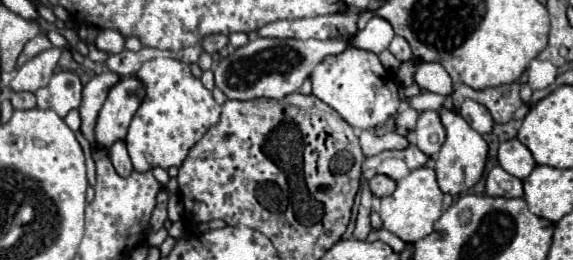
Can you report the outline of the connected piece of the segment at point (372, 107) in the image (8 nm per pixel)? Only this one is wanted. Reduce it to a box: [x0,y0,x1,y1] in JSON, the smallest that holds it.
[310,47,400,129]

